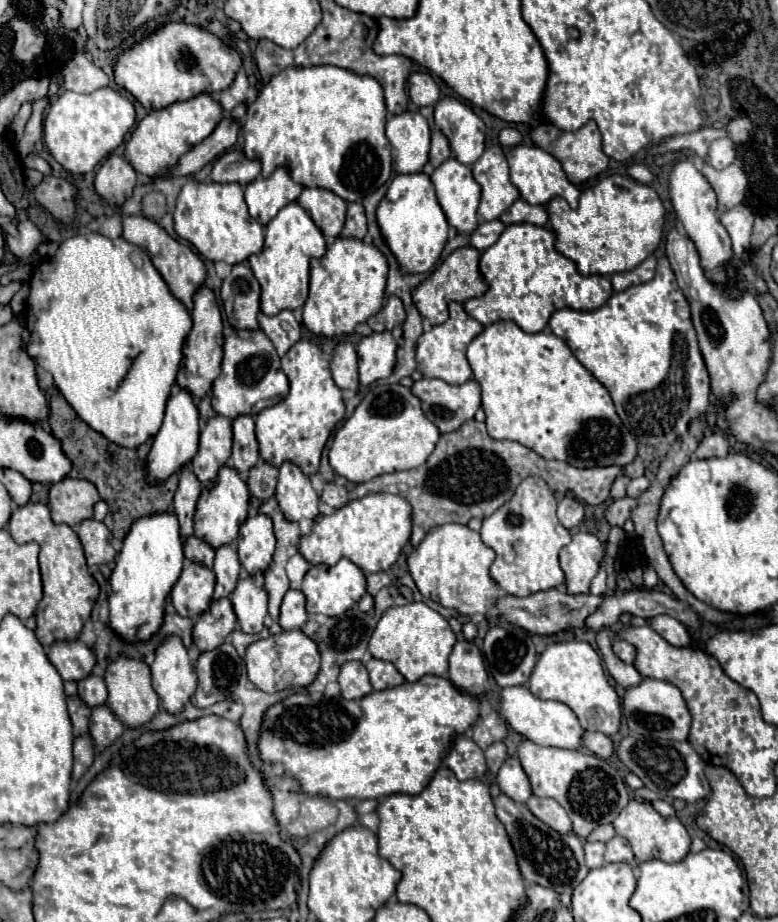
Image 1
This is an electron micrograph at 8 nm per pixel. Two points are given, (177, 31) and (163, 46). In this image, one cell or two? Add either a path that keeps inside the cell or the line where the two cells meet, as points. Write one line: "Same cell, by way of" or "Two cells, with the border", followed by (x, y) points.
Same cell, by way of (166, 36)

